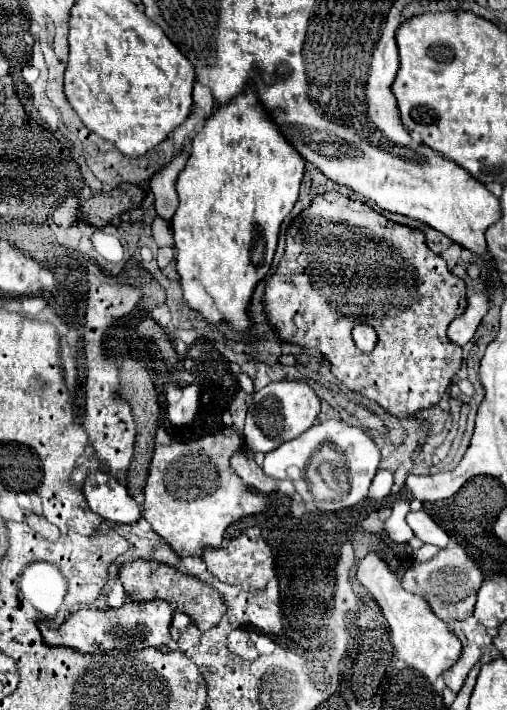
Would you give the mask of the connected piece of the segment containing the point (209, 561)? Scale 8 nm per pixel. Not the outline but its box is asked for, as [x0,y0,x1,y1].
[202,534,274,590]

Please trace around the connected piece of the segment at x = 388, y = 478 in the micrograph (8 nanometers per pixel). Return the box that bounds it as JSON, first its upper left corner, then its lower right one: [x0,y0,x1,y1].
[370,470,392,500]

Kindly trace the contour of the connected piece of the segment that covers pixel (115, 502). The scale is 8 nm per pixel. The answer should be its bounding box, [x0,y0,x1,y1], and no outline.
[84,472,142,524]

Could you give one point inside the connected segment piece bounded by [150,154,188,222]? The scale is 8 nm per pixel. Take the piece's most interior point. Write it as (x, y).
(162, 184)

